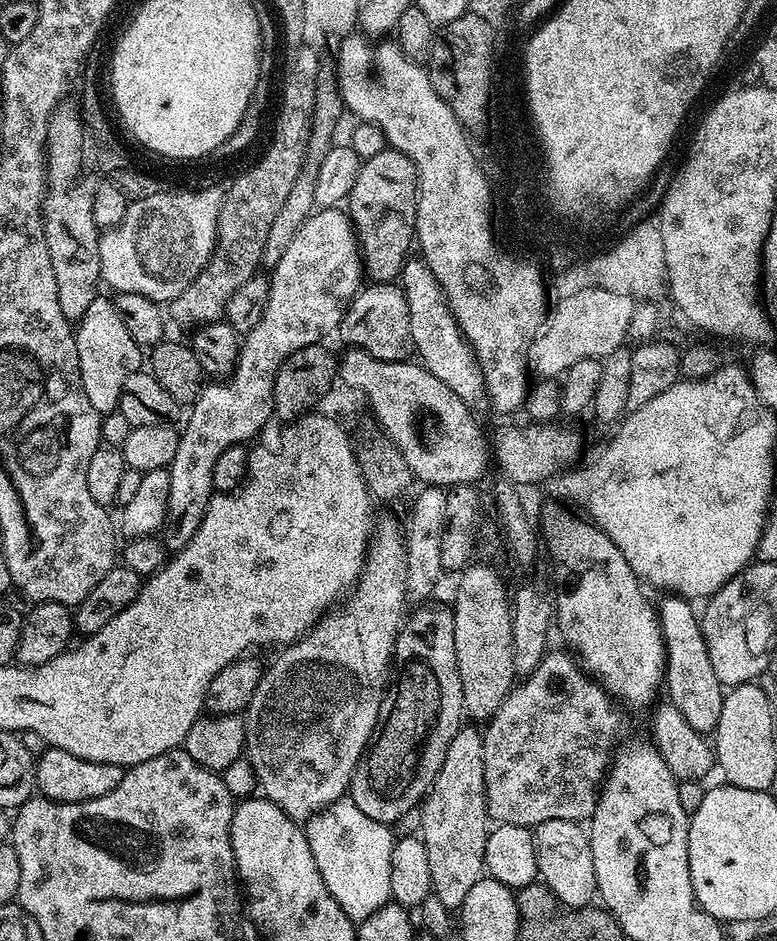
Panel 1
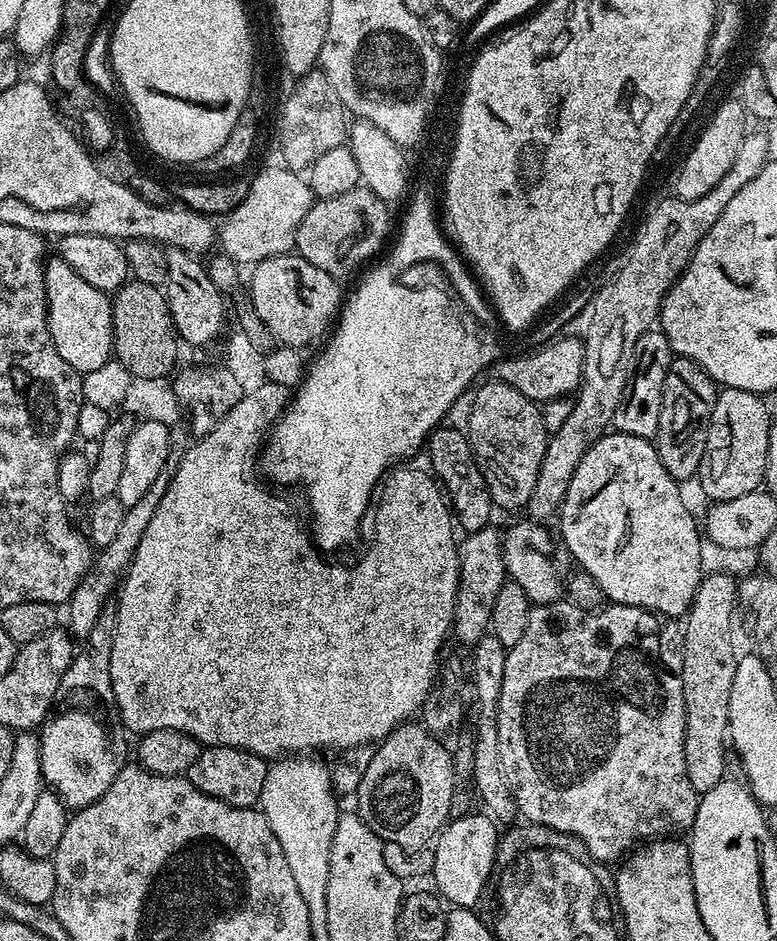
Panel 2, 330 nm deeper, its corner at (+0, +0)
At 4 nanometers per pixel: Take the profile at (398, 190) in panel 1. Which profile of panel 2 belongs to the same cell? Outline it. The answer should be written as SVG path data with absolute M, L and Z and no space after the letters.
M363 186L334 198L317 199L296 231L295 255L306 258L318 270L326 270L326 274L345 278L359 264L367 265L367 260L383 246L388 236L388 208L386 201Z

